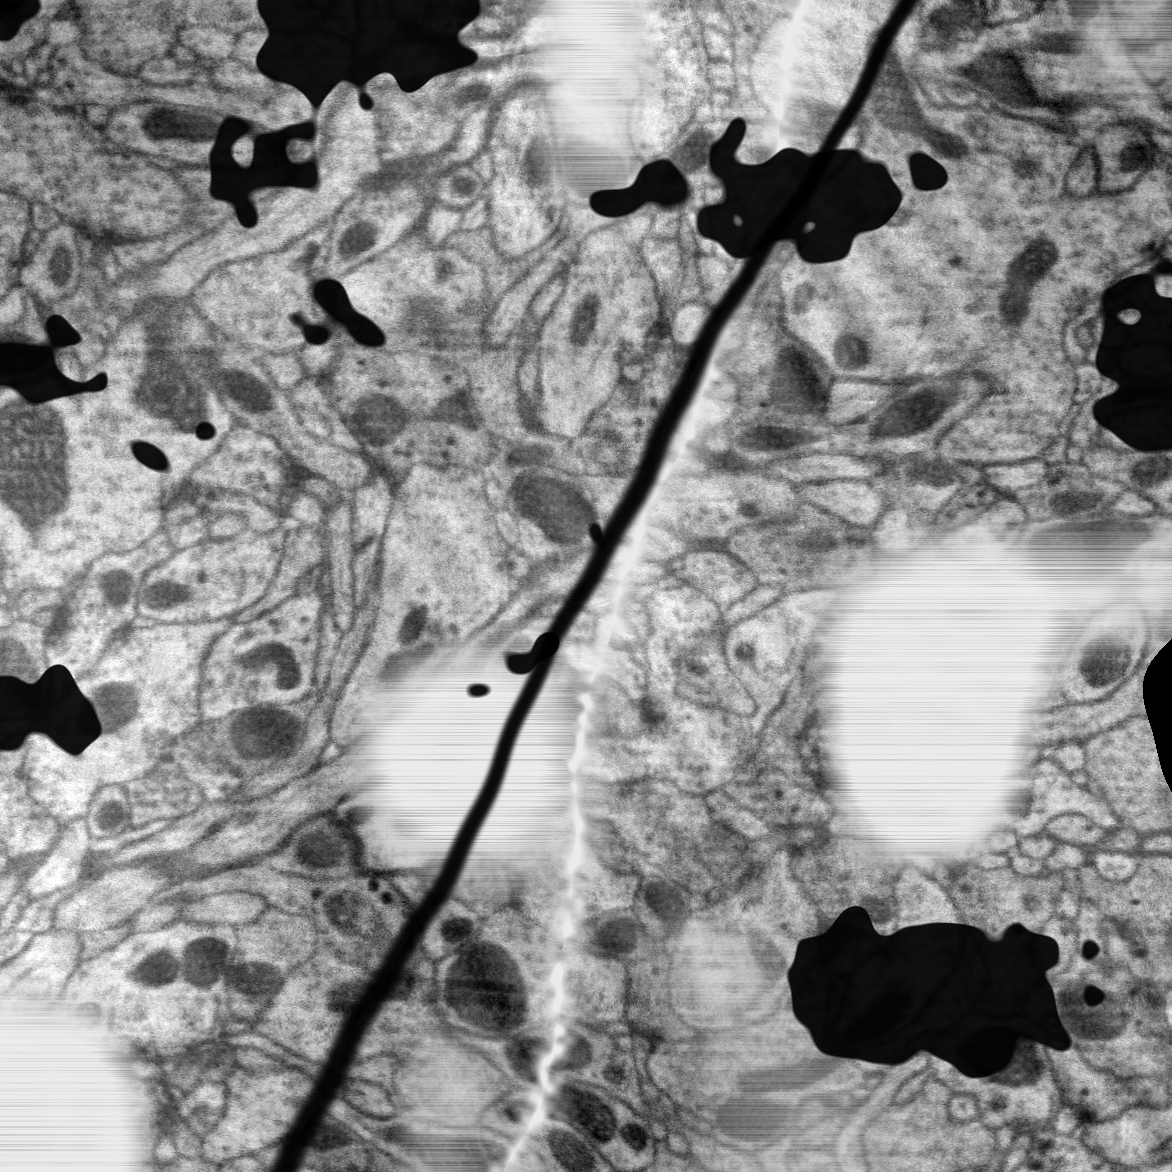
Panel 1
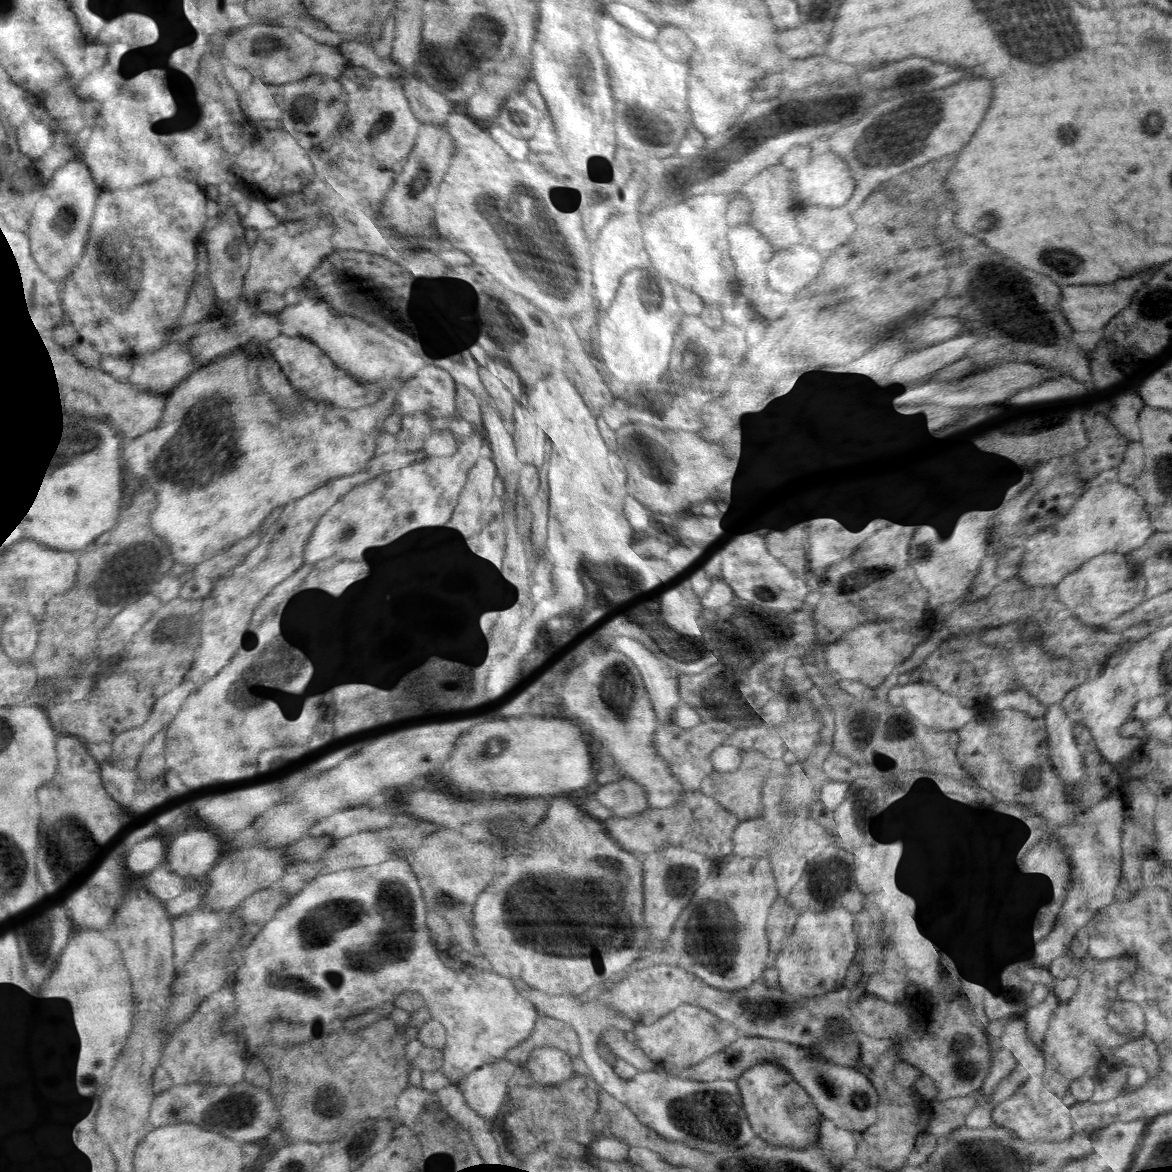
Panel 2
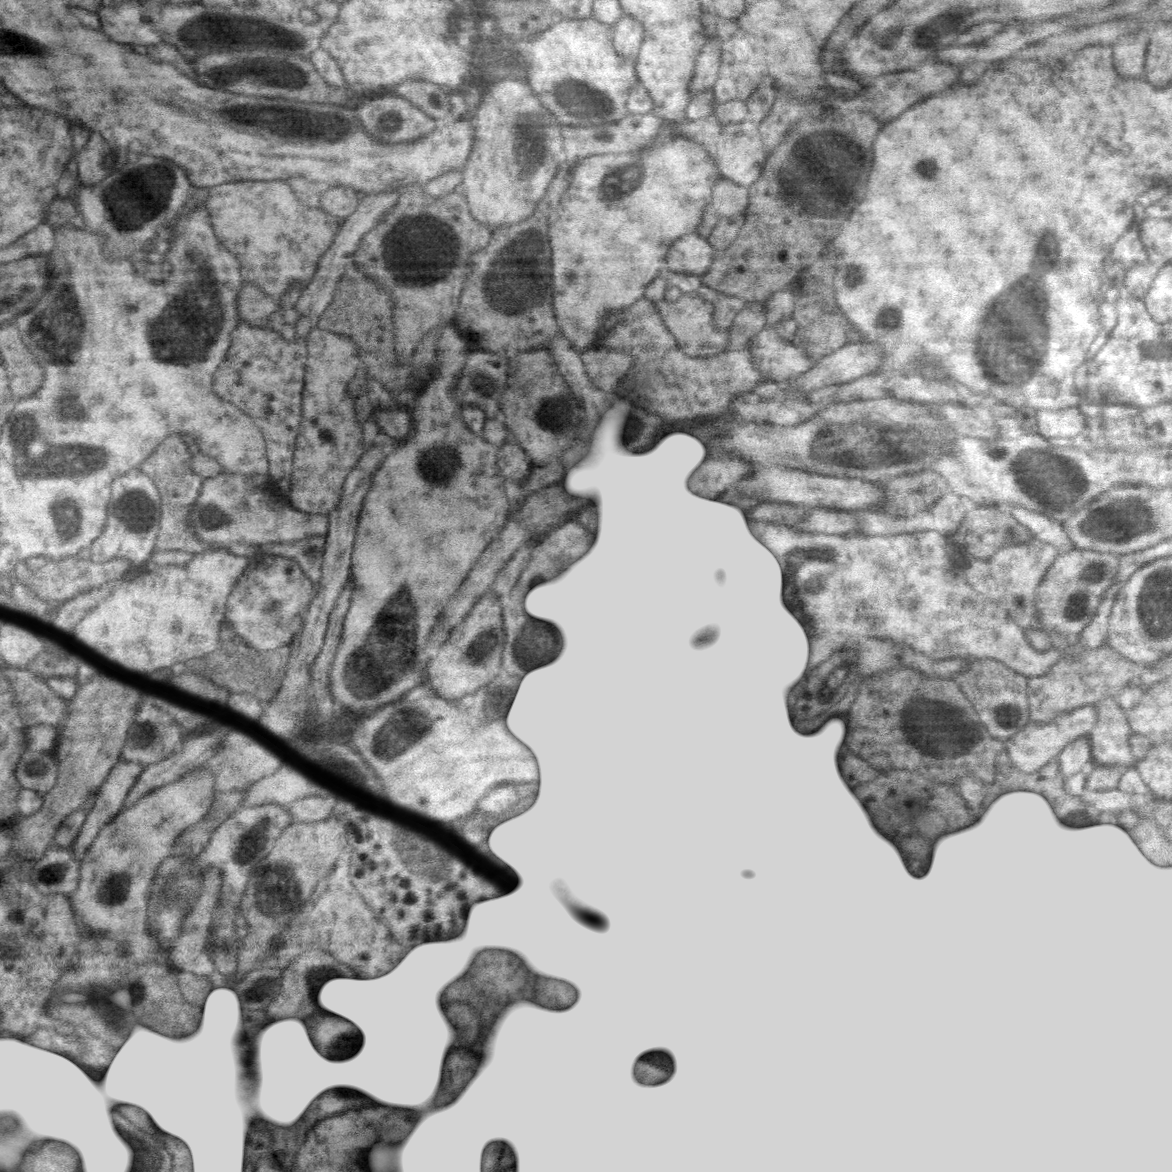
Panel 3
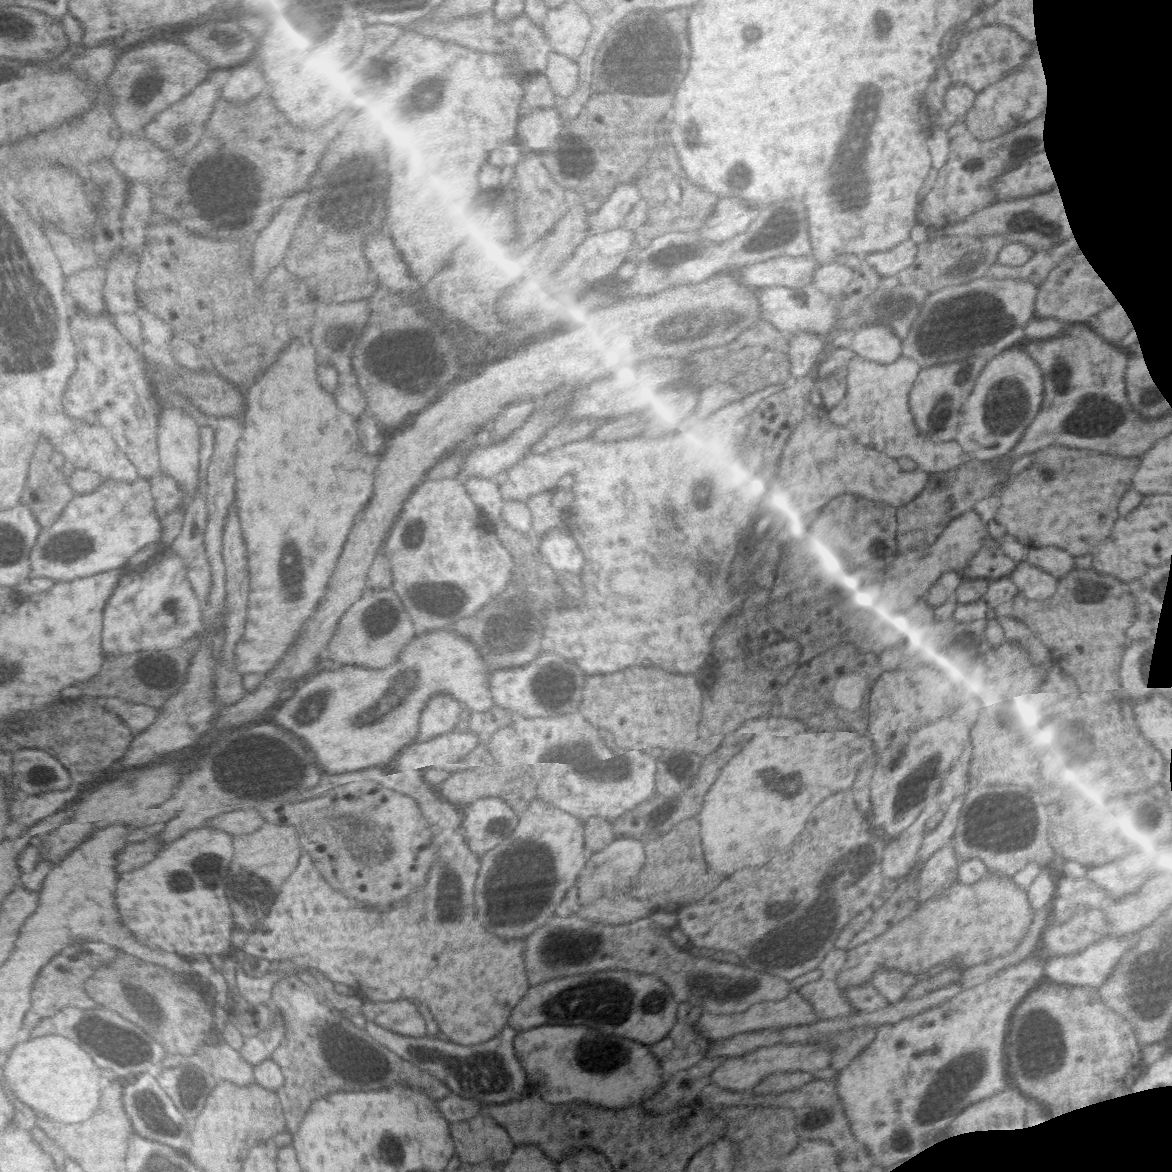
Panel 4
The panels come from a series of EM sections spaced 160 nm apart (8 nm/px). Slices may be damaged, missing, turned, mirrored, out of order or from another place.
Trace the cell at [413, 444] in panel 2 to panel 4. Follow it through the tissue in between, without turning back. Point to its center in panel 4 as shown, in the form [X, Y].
[46, 493]

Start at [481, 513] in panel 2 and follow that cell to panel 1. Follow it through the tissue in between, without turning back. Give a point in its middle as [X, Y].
[109, 730]

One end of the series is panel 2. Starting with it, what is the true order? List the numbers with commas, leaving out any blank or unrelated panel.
2, 1, 4, 3

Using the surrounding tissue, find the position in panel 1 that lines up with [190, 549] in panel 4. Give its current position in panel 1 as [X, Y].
[312, 609]

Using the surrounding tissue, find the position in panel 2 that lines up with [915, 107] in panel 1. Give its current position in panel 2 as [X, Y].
[1069, 26]

